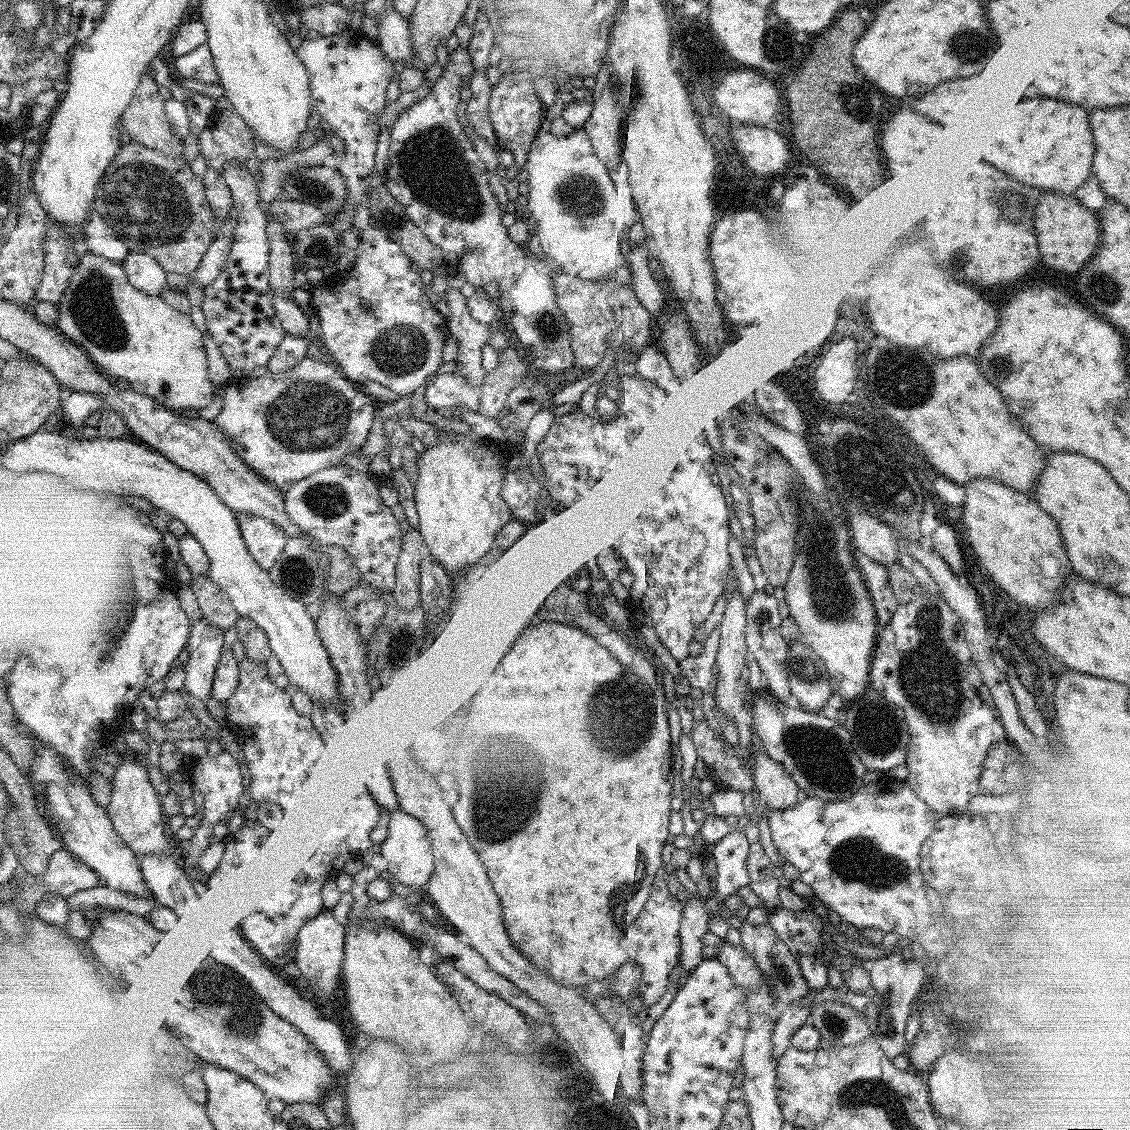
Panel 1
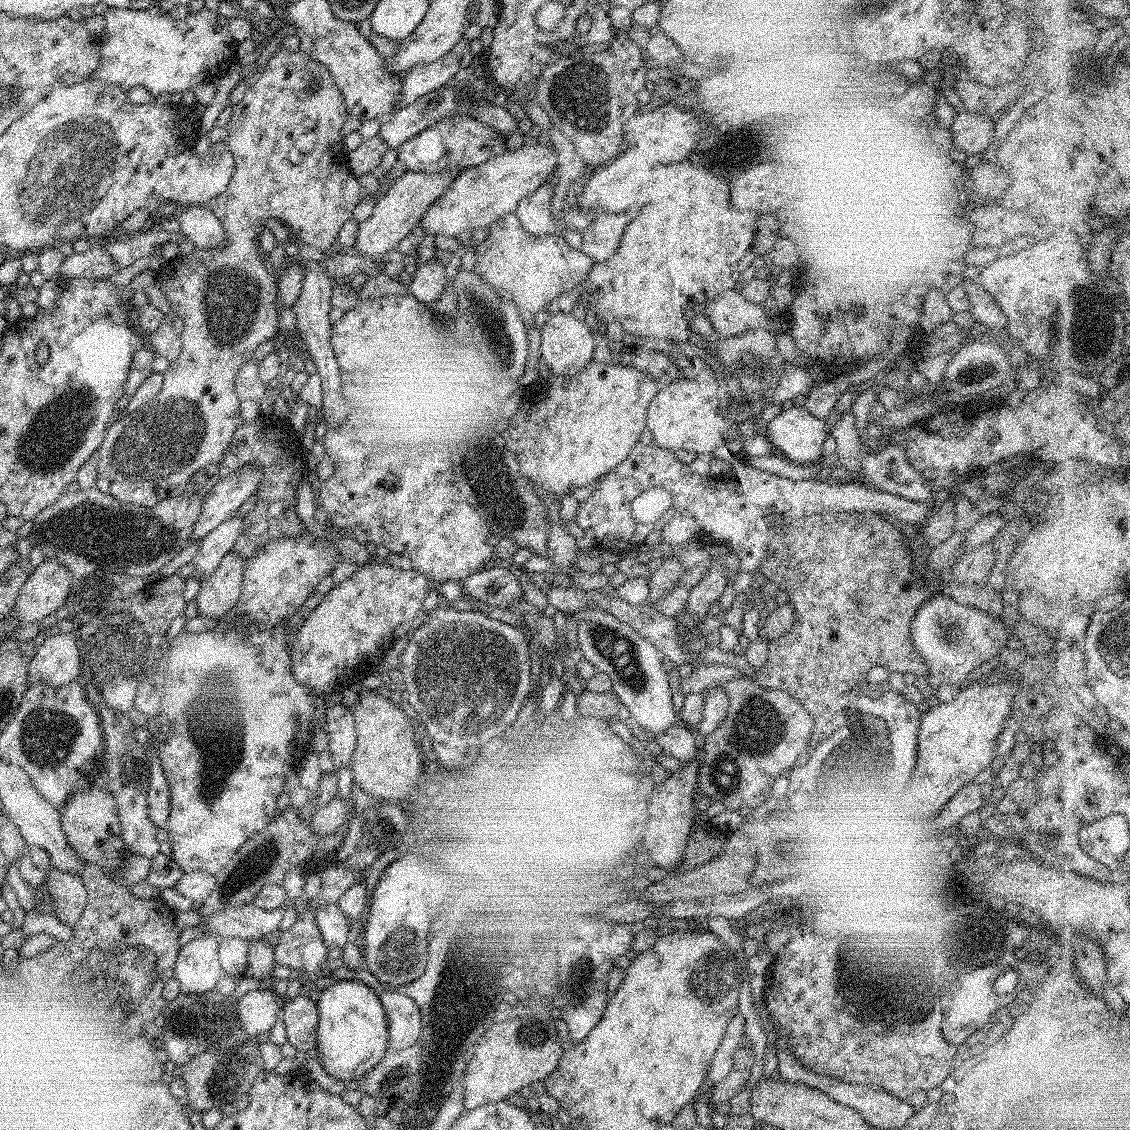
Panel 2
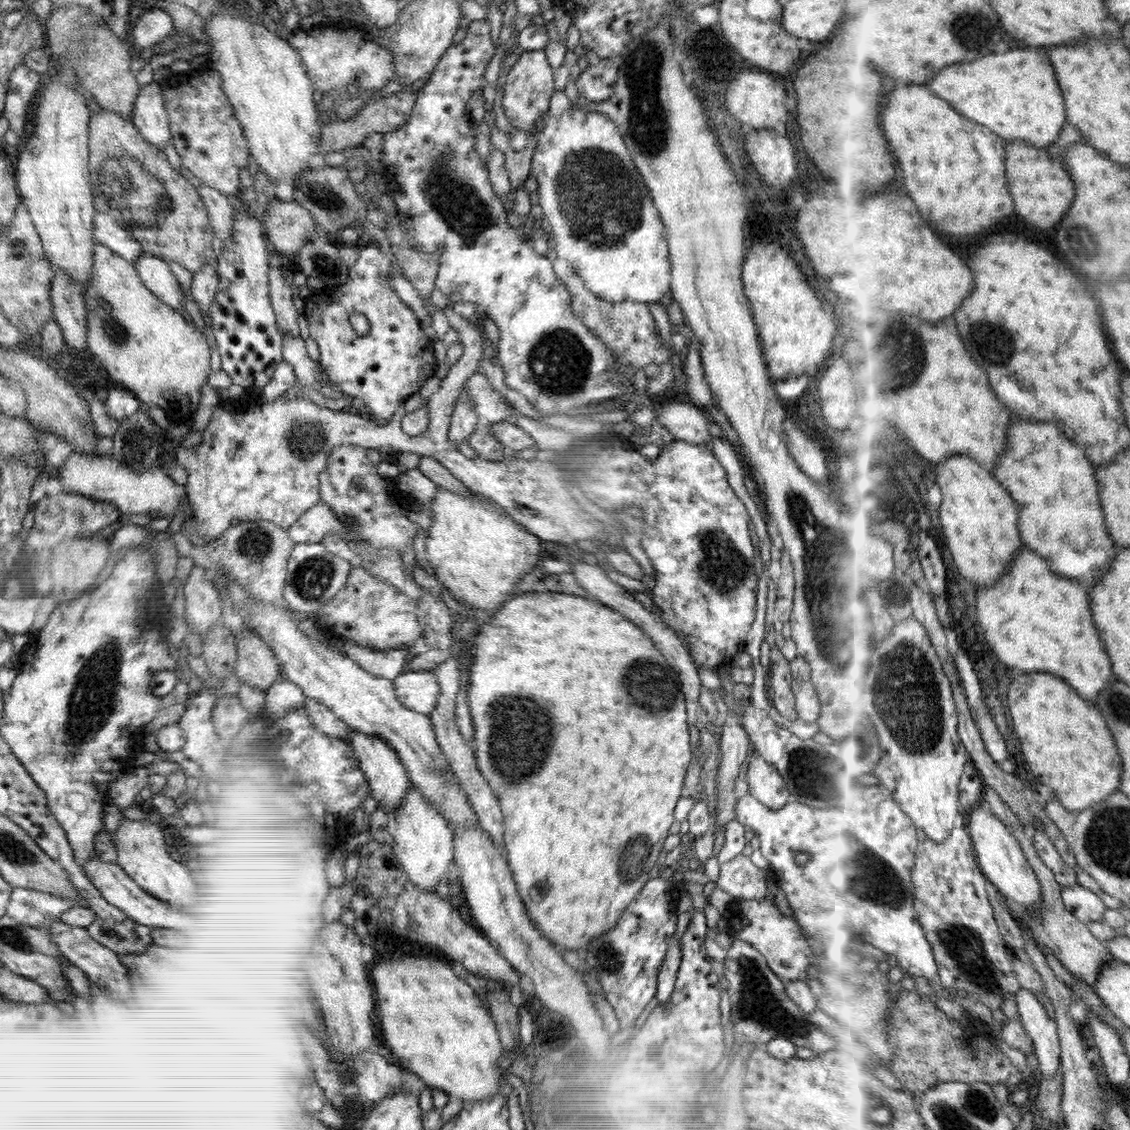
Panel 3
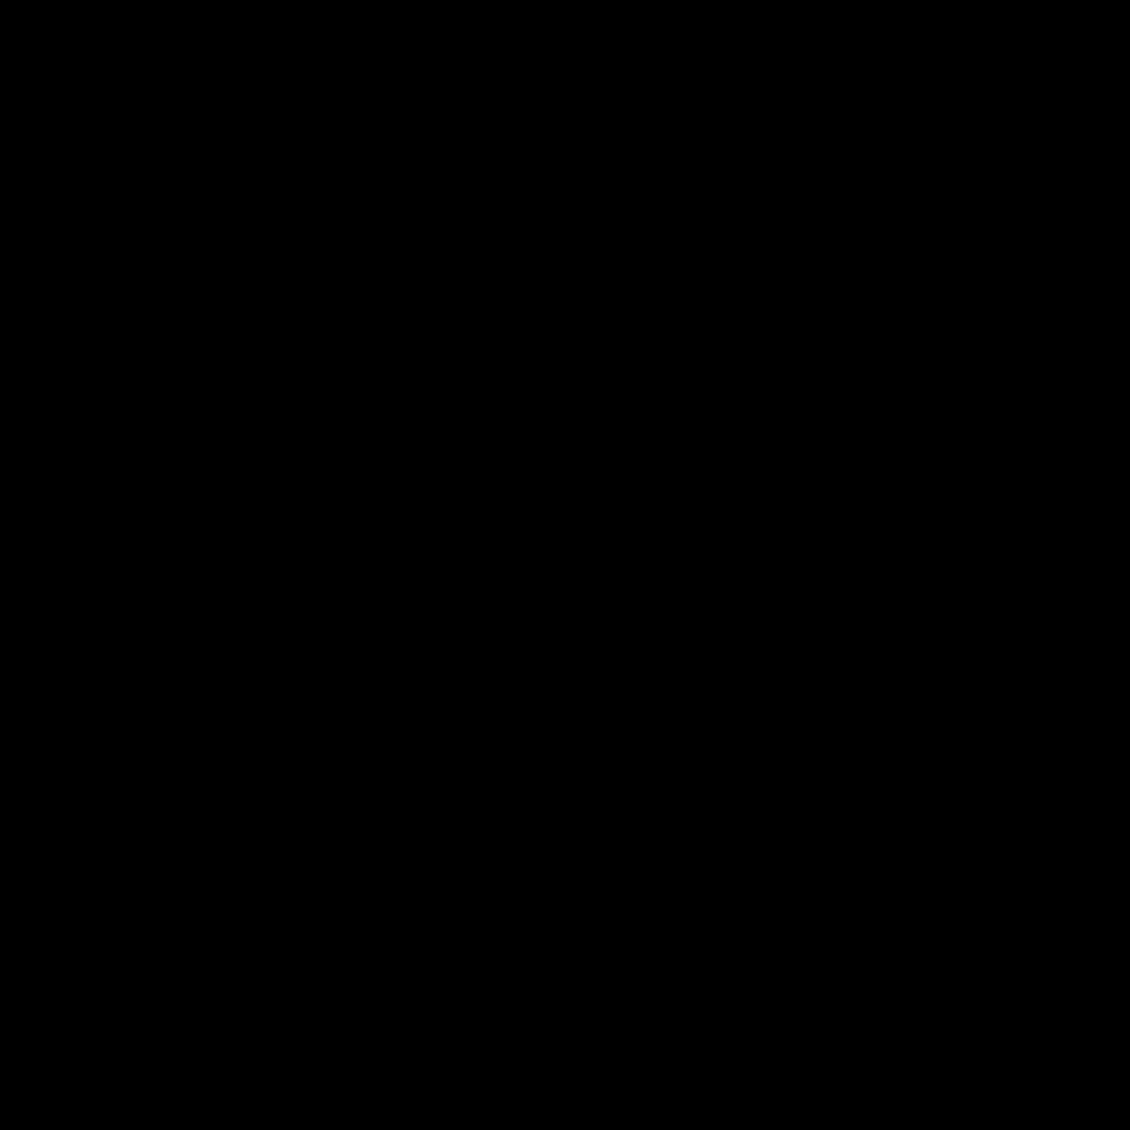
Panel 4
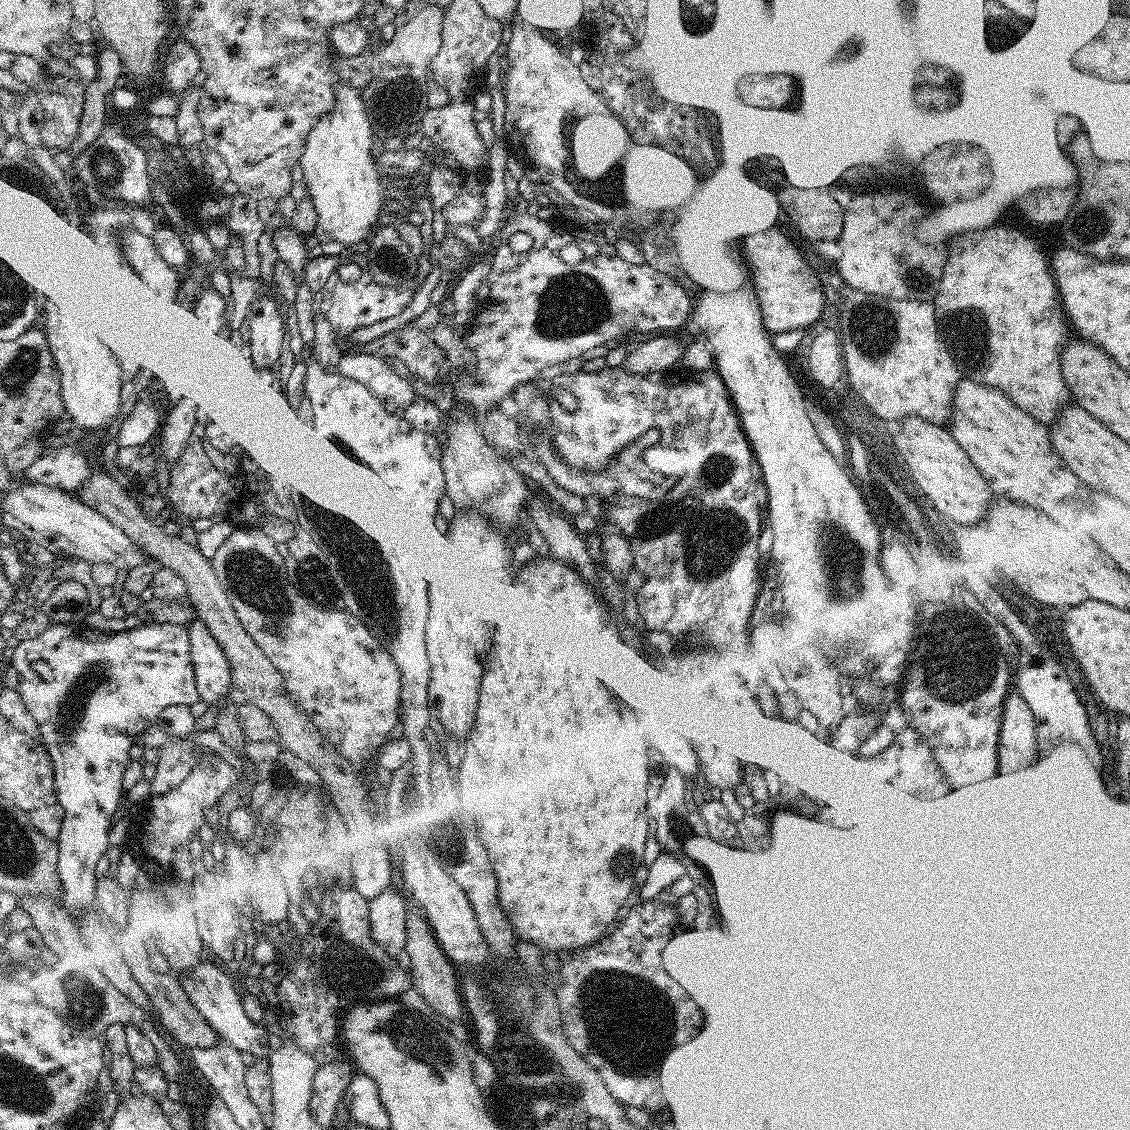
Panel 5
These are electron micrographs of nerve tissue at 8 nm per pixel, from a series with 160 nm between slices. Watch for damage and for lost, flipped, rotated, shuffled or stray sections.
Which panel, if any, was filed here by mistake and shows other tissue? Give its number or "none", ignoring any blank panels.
2

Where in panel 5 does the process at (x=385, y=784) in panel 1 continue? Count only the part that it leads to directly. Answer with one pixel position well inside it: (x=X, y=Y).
(x=373, y=865)

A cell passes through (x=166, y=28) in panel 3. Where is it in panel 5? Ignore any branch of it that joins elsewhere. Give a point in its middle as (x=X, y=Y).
(x=182, y=62)

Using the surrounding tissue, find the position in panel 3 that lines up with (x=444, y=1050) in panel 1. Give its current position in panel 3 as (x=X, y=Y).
(x=462, y=1056)

